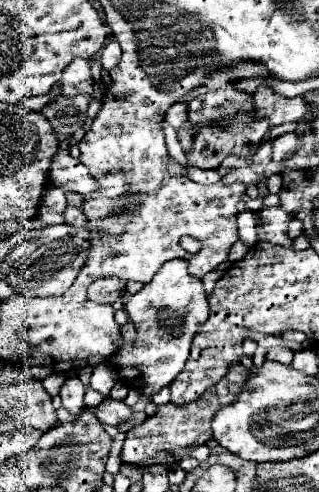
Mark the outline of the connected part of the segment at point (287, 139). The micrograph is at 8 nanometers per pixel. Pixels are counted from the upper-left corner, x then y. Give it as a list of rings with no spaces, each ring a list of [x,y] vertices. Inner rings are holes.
[[[289,132],[289,134],[283,134],[279,138],[273,140],[273,160],[283,160],[287,156],[291,156],[297,146],[299,146],[299,136],[295,132]]]

